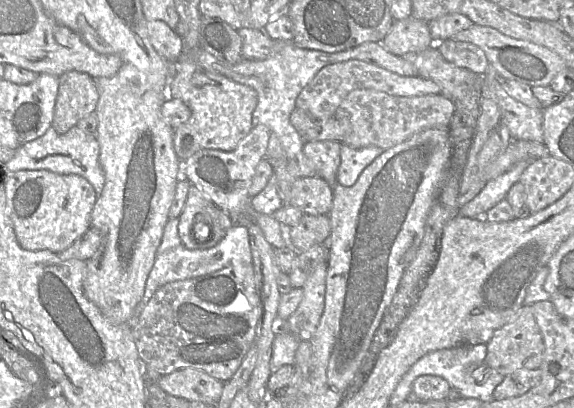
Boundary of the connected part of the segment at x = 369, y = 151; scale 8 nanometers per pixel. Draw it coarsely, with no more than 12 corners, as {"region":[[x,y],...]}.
{"region":[[341,144],[337,182],[355,184],[383,152]]}

